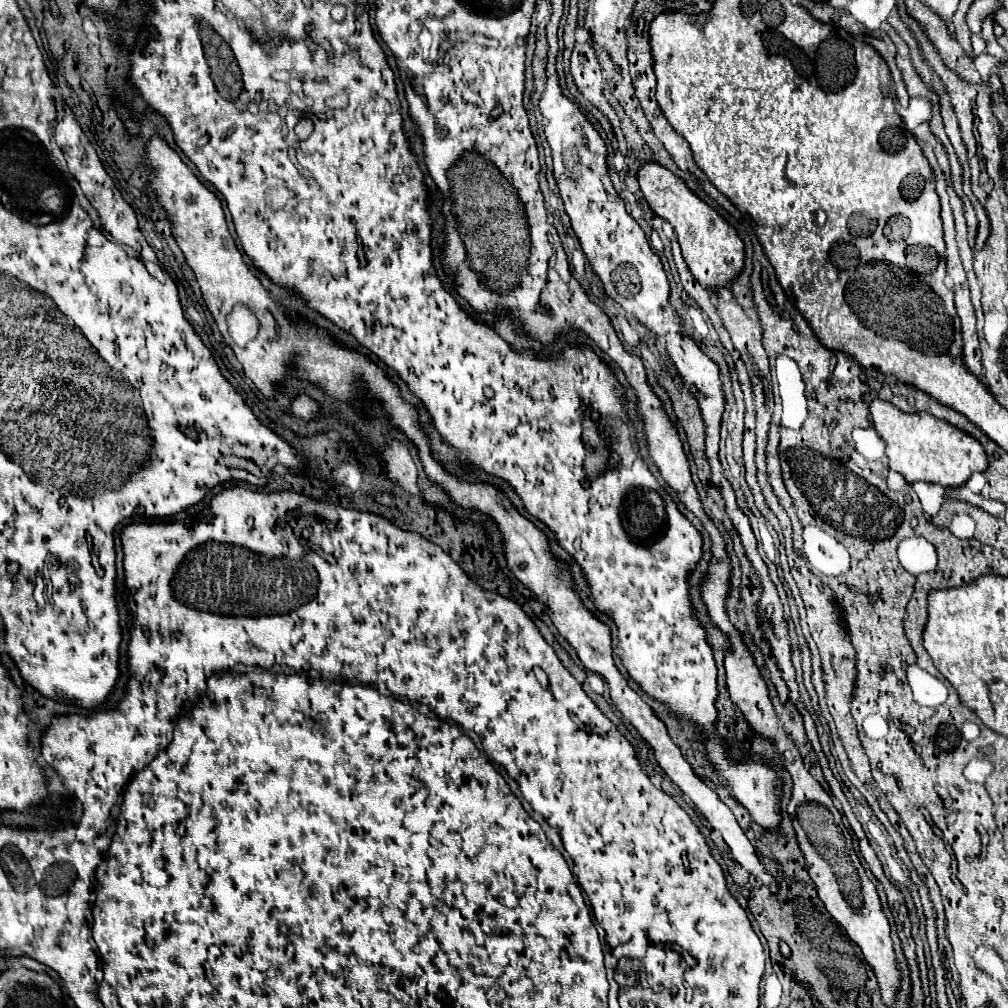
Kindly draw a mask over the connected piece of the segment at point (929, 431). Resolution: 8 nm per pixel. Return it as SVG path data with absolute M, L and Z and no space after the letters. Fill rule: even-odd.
M872 400L870 414L878 436L886 442L890 470L900 472L910 484L922 480L954 488L964 484L974 472L984 472L988 468L988 456L976 438L928 412L908 414L890 402Z

